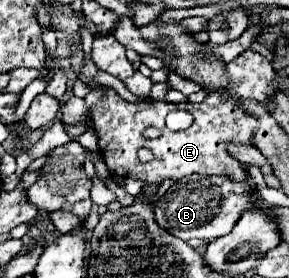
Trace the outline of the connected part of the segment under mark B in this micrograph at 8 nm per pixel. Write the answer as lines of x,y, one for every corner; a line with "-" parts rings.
229,174
185,176
179,182
173,182
173,186
165,192
165,196
155,204
155,218
165,230
169,230
169,234
181,240
201,238
211,242
233,230
243,212
247,212
253,206
257,192
259,186
251,178
245,182
235,182

